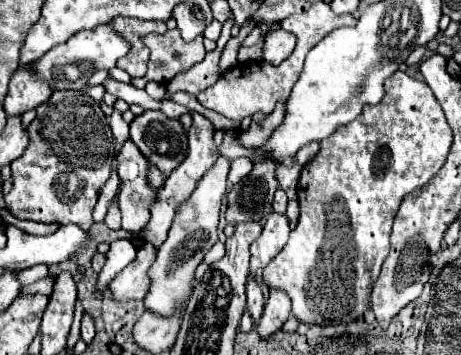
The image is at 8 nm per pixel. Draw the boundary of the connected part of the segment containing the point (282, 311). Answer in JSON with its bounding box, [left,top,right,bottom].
[257,291,291,339]

